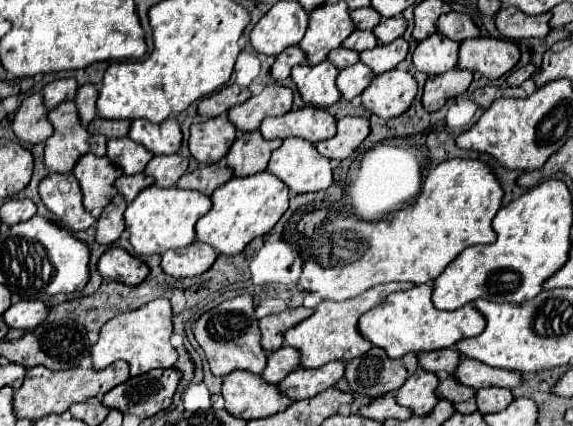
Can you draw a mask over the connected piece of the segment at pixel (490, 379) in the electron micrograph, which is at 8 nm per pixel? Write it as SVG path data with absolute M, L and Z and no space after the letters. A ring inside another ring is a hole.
M462 358L458 368L454 370L454 378L462 386L470 386L474 390L488 386L514 388L522 384L520 374L506 374L506 370L490 370L490 366L482 366L482 362L470 362L470 358Z

